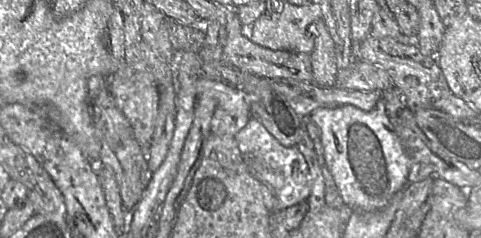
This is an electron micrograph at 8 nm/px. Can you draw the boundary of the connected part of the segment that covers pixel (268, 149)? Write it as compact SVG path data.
M255 118L234 137L249 173L262 185L264 202L272 214L306 203L313 181L306 159L296 146L281 145Z

